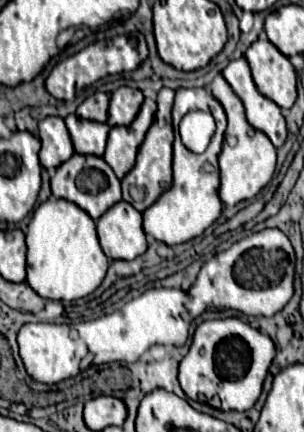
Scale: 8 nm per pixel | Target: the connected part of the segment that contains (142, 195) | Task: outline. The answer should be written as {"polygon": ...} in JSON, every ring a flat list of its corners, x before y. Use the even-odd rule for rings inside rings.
{"polygon":[[160,89,158,93,158,111,154,115,154,121,138,149,136,163,134,167,124,175,122,183,122,199,136,207,138,211,144,211,150,207,166,187,172,183,172,141,174,141,174,129,172,129,172,101,174,101,174,91,172,89]]}

